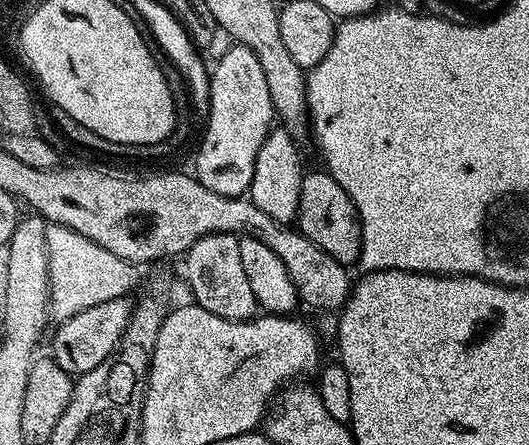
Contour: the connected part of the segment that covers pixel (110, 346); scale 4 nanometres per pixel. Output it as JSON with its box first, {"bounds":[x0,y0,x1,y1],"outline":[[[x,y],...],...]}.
{"bounds":[50,297,133,377],"outline":[[[124,297],[105,301],[101,305],[93,305],[73,317],[62,320],[51,339],[50,358],[73,377],[89,373],[89,369],[97,369],[97,365],[101,365],[105,357],[115,352],[119,339],[127,331],[133,310],[132,300],[129,300],[130,298]]]}

